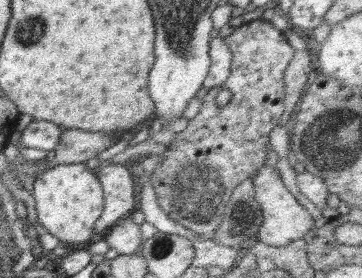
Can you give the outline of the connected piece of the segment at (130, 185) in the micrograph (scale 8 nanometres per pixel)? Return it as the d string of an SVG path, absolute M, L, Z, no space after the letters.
M110 164L103 167L97 175L104 194L104 208L95 222L94 233L101 233L116 226L123 215L127 215L135 205L135 183L132 174L124 164Z

